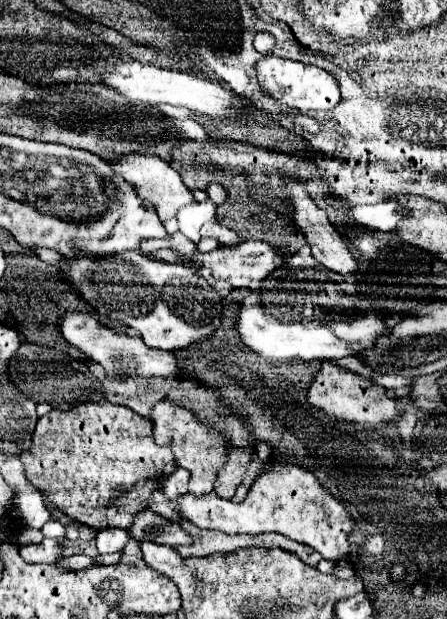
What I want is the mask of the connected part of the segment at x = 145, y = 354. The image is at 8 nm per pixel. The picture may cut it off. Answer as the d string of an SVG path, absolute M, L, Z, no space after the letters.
M66 313L60 319L60 329L64 339L74 345L76 349L84 351L92 361L100 363L106 371L108 377L118 377L118 375L138 375L138 377L172 377L178 373L178 359L170 353L162 353L156 349L146 347L140 337L132 335L118 335L108 327L102 327L94 315L88 313Z

